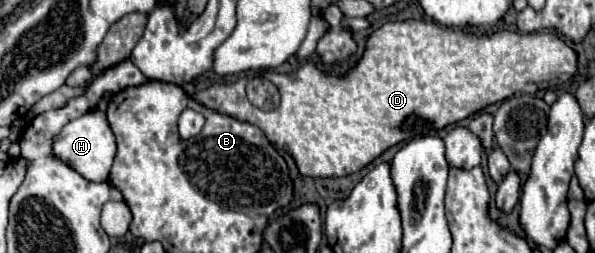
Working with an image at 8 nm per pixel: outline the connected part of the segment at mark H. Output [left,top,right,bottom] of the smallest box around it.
[55,109,115,181]

